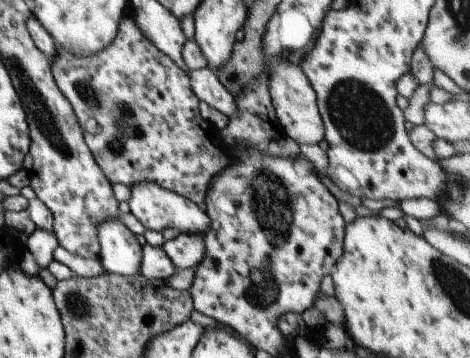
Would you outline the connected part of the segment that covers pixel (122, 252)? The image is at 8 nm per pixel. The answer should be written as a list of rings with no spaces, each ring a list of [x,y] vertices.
[[[122,219],[99,225],[101,262],[108,272],[125,276],[140,276],[143,249],[136,236],[122,223]]]

